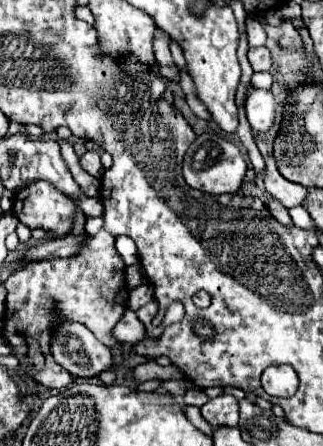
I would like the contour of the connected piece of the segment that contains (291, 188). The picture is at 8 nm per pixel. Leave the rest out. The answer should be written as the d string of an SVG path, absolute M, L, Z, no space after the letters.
M267 157L267 169L265 169L265 189L271 193L273 199L281 201L287 209L303 205L303 201L307 199L307 187L287 181L275 167L273 157Z

